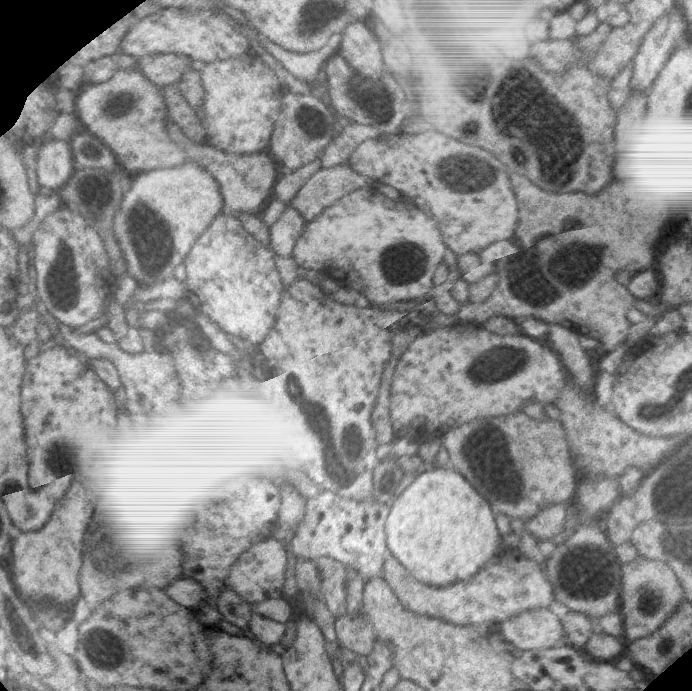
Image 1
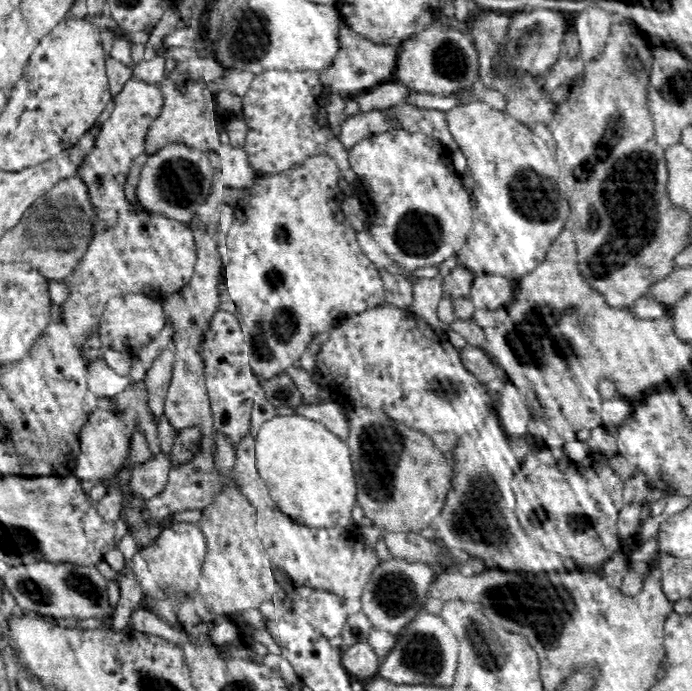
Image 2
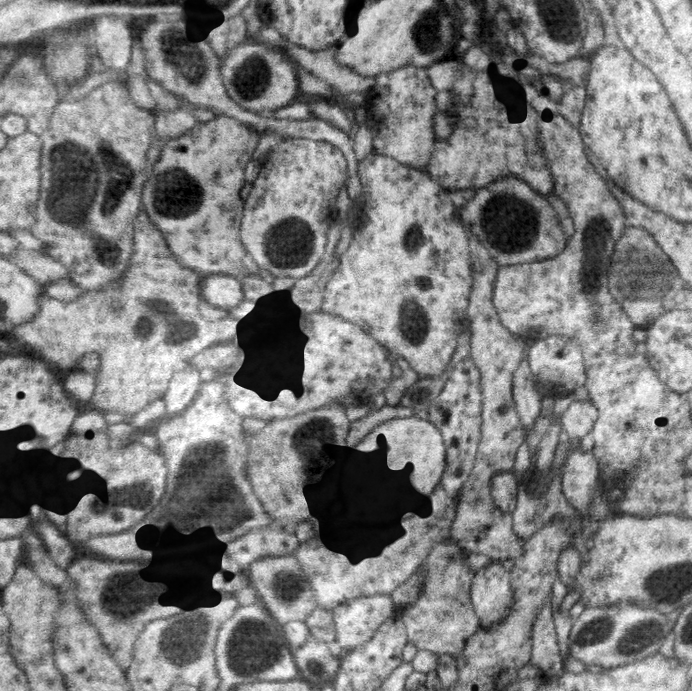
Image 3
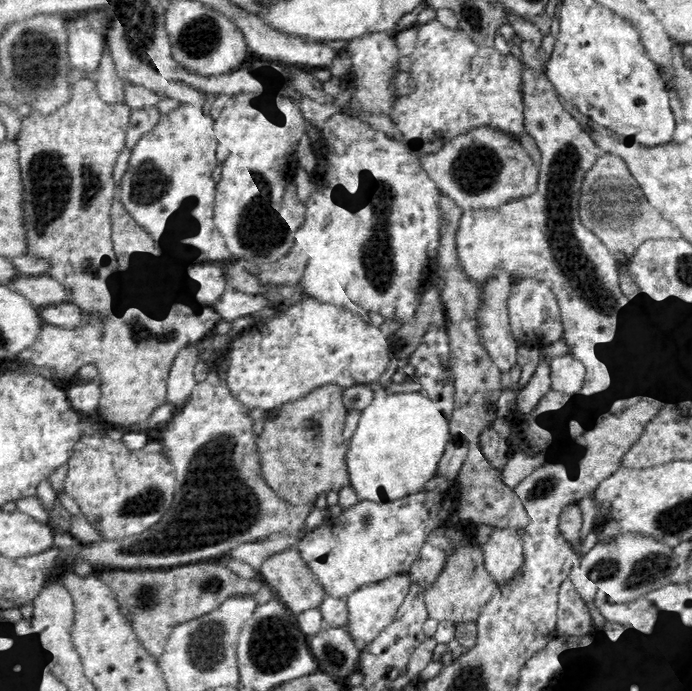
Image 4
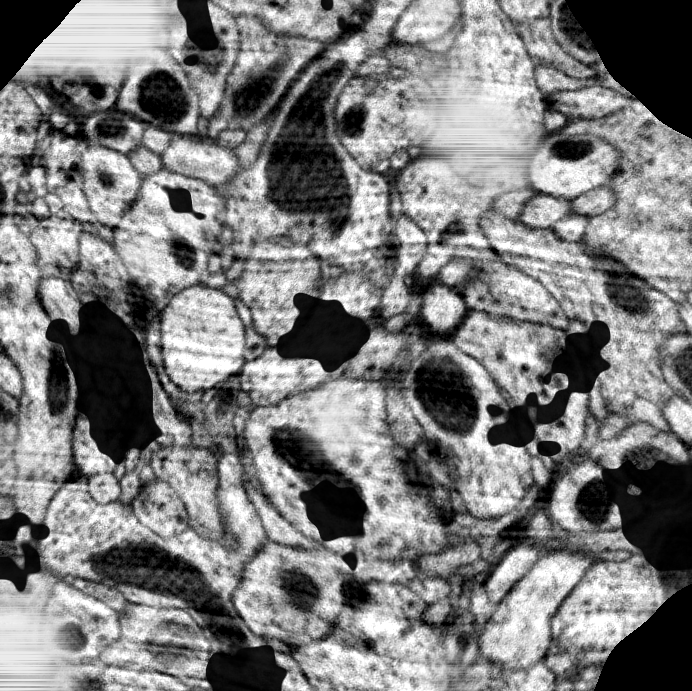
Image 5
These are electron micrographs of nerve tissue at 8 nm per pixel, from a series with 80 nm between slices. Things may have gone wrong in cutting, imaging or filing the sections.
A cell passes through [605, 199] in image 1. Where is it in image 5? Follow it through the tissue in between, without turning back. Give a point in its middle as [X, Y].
[445, 207]

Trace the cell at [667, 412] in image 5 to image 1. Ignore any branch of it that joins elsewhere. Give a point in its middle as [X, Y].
[387, 9]

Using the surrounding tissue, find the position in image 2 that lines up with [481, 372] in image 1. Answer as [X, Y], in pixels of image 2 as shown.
[427, 384]

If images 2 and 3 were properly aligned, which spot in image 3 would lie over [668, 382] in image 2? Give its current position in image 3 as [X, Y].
[22, 357]

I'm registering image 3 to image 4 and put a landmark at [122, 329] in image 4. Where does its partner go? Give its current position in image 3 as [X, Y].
[136, 322]

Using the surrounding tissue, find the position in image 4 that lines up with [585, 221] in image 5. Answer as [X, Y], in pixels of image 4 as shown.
[33, 265]

